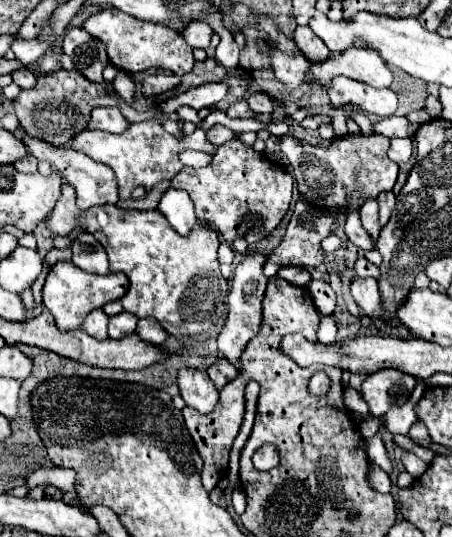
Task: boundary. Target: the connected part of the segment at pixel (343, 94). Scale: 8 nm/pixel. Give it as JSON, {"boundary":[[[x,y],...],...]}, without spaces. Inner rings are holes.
{"boundary":[[[336,76],[328,88],[330,102],[338,104],[354,104],[364,112],[372,112],[376,116],[392,116],[398,106],[398,98],[390,88],[378,90],[368,84],[360,84],[358,80],[348,80],[346,76]]]}

